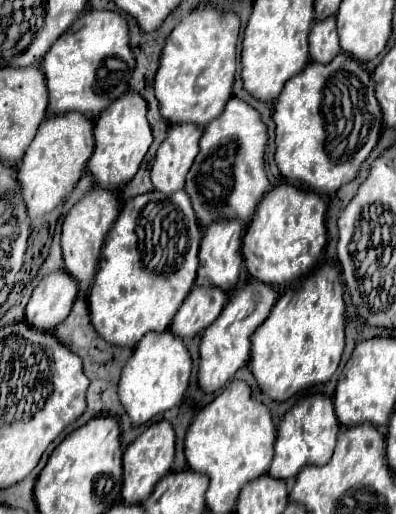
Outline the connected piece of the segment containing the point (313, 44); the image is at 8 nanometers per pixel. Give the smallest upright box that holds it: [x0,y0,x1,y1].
[310,16,340,64]

